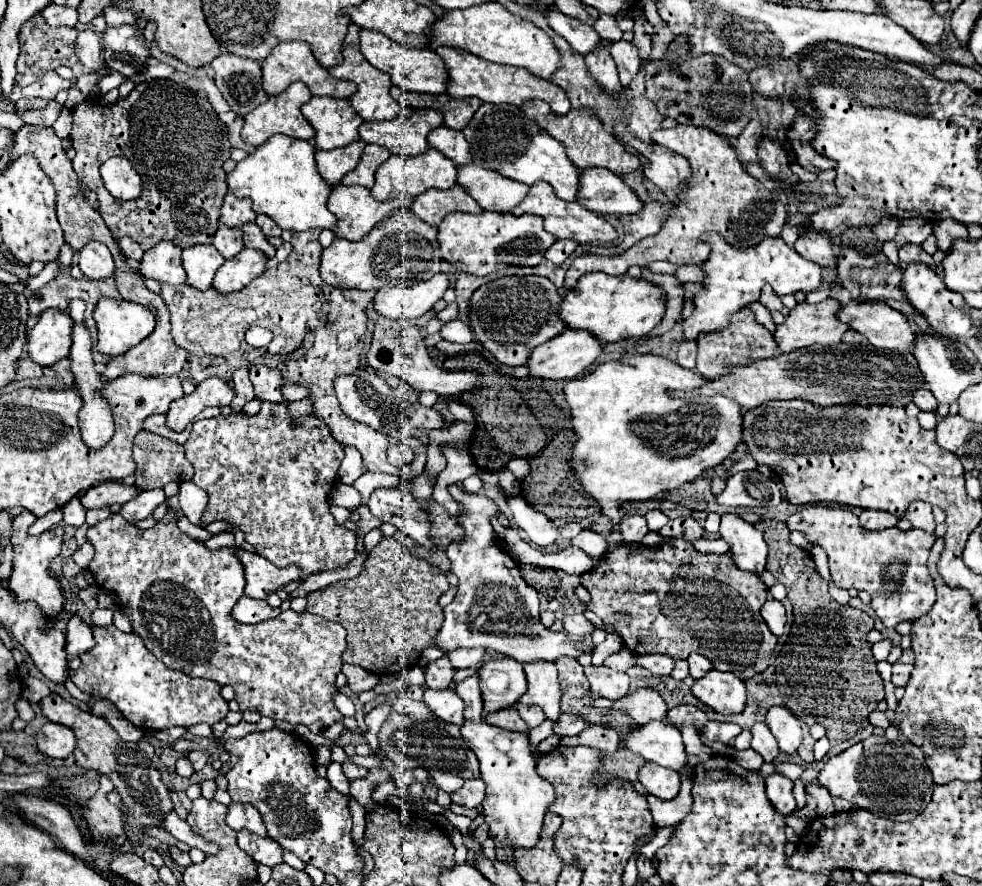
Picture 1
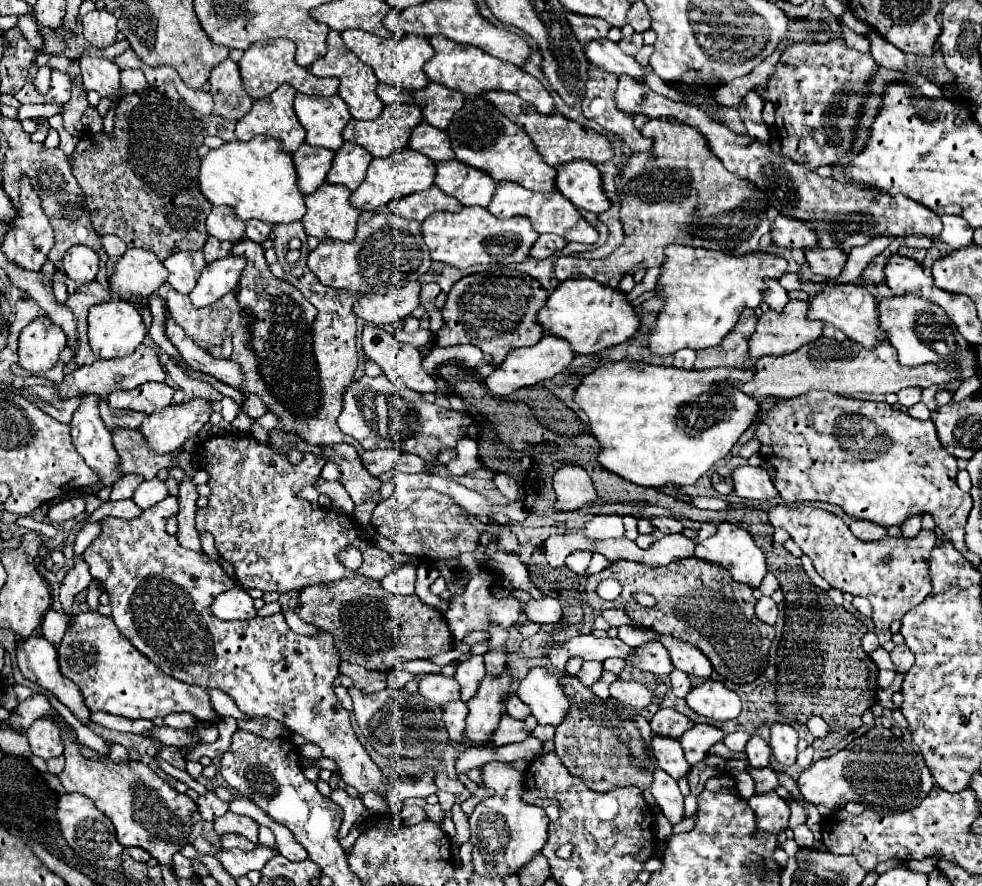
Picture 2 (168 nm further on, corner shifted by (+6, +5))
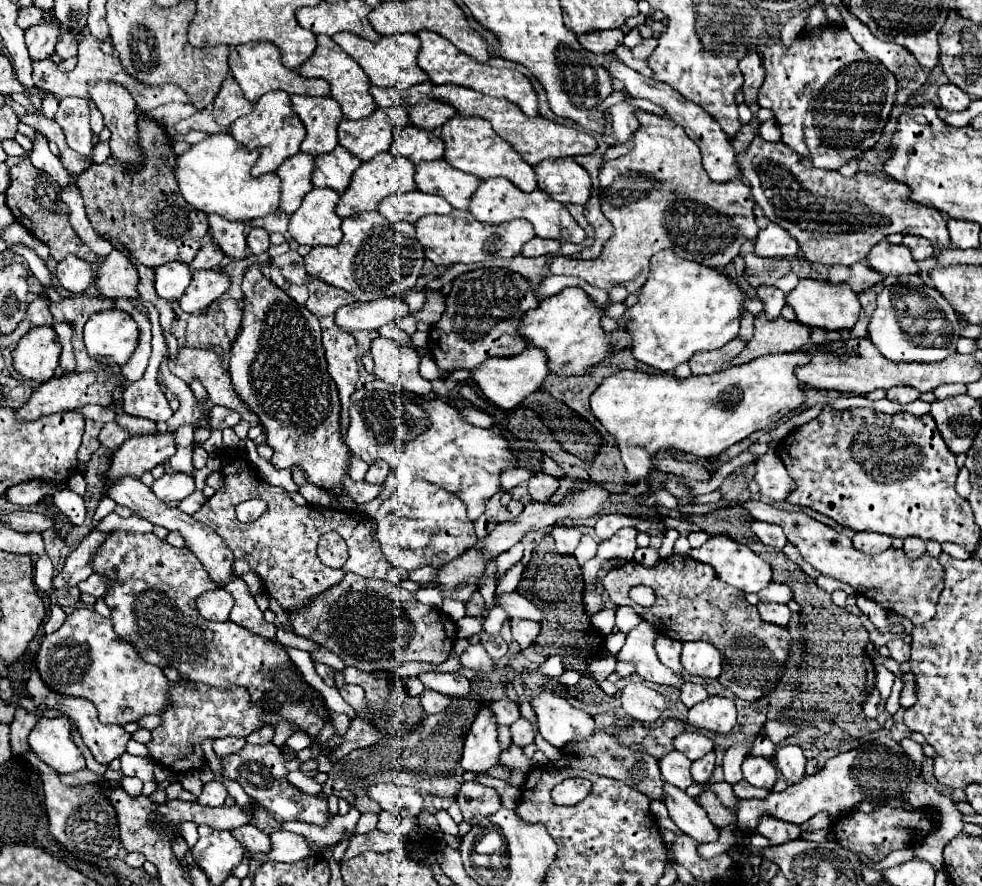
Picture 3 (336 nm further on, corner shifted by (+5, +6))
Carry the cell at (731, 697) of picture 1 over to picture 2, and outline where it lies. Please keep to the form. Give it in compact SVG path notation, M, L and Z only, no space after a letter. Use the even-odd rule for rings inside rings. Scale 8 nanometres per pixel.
M706 680L694 686L686 696L688 706L712 720L732 720L740 714L740 696L720 680Z

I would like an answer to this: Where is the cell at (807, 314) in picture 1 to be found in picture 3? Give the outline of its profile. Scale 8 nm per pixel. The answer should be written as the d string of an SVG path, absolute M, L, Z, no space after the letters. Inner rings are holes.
M759 313L755 317L753 337L747 341L745 349L735 359L731 359L731 365L743 365L761 355L799 351L803 345L809 343L809 335L811 329L799 325L797 321L789 323L781 317L775 321L767 321L765 313Z

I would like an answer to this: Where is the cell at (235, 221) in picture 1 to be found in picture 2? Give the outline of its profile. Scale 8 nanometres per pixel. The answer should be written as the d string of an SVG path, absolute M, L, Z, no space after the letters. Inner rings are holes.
M214 206L210 216L206 218L208 234L216 236L218 240L230 240L232 244L244 238L244 222L236 216L230 206Z

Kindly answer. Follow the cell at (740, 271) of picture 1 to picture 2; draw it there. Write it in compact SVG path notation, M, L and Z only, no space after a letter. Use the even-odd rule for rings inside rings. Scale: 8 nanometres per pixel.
M670 244L664 254L666 262L662 264L662 276L658 278L656 290L666 298L666 306L650 332L650 350L660 356L674 354L680 348L700 350L722 342L734 328L740 312L744 308L756 308L762 302L764 278L778 280L788 270L786 258L768 252L730 256L722 250Z

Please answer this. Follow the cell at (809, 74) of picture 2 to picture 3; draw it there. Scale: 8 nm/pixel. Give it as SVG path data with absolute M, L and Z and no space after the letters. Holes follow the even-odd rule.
M827 23L823 29L825 31L819 33L799 35L791 47L783 47L779 39L769 39L763 43L761 55L767 75L759 89L759 105L775 113L785 145L803 157L809 157L815 167L839 169L849 159L873 149L873 145L879 141L895 103L897 79L881 61L865 53L843 25Z

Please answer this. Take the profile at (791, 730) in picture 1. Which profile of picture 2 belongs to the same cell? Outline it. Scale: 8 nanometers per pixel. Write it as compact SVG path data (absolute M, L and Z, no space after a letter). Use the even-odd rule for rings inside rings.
M776 722L770 726L772 754L780 764L790 766L796 762L796 754L798 754L796 744L798 744L798 732L792 728L792 724Z

